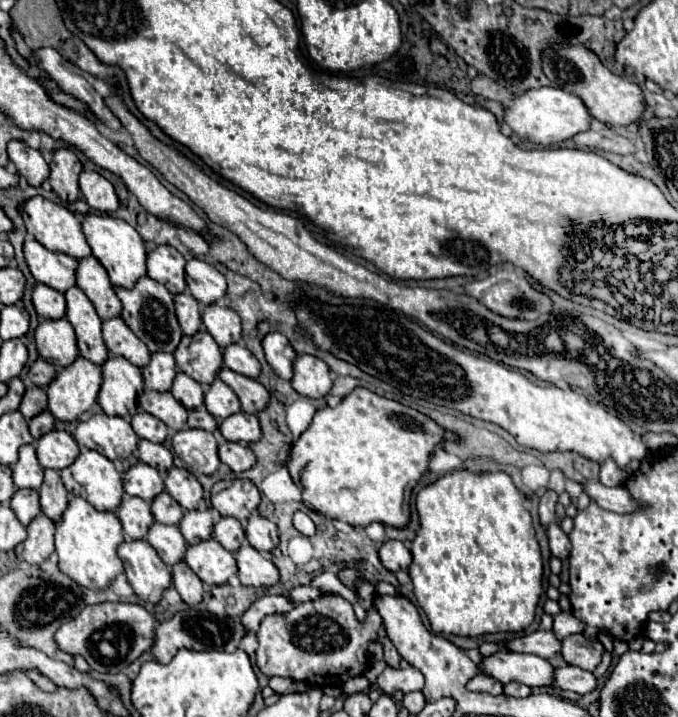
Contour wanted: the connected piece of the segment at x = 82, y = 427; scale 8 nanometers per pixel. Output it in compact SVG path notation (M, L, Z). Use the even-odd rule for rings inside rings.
M92 415L88 421L82 421L76 427L74 439L78 445L94 449L110 461L130 457L140 441L126 419L110 415Z

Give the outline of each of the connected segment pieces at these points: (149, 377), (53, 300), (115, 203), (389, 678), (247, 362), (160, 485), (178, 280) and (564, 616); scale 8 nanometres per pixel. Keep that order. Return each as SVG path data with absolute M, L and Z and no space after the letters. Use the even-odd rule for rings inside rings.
M152 353L150 363L142 369L144 377L144 387L154 389L154 391L170 391L170 385L176 377L176 361L172 353Z
M36 285L32 293L34 307L42 319L62 319L66 317L66 301L64 295L58 293L56 289L50 289L48 285Z
M82 171L80 173L80 191L86 197L86 203L96 211L108 213L120 207L118 195L108 179L104 179L96 171Z
M387 666L377 678L377 686L386 695L392 697L396 691L402 691L402 693L420 691L424 687L424 677L422 677L422 673L416 667L408 666L406 668L394 669Z
M232 343L230 347L224 349L224 365L240 375L246 375L246 377L252 377L256 379L258 373L262 371L258 359L240 343Z
M138 463L124 475L124 491L130 497L142 497L150 503L154 497L158 497L158 493L166 491L166 485L158 469L146 463Z
M158 245L148 253L148 277L166 285L172 295L186 291L186 259L170 245Z
M560 613L554 617L554 633L558 635L558 639L564 639L572 633L582 633L586 629L584 621L576 619L574 615L570 613Z

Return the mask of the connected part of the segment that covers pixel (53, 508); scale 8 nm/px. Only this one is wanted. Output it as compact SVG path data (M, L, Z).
M46 469L44 483L38 493L40 493L42 513L46 517L50 517L54 523L58 523L58 517L62 517L62 513L66 511L66 505L68 505L68 491L60 479L60 473Z

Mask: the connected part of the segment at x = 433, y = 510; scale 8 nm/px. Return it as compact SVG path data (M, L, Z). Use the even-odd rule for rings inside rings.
M466 469L454 471L444 475L442 479L438 479L436 483L424 487L418 497L416 497L416 507L418 507L418 515L420 515L420 523L422 529L418 531L416 539L412 541L412 565L408 569L412 583L414 583L414 595L418 599L418 605L424 609L430 627L434 633L452 633L452 635L460 635L460 637L482 637L488 633L520 633L524 631L536 615L536 605L540 601L540 593L542 593L542 553L540 553L540 543L536 539L536 531L532 525L532 517L530 511L526 509L526 499L524 495L520 495L520 491L514 487L512 479L506 473L470 473Z

